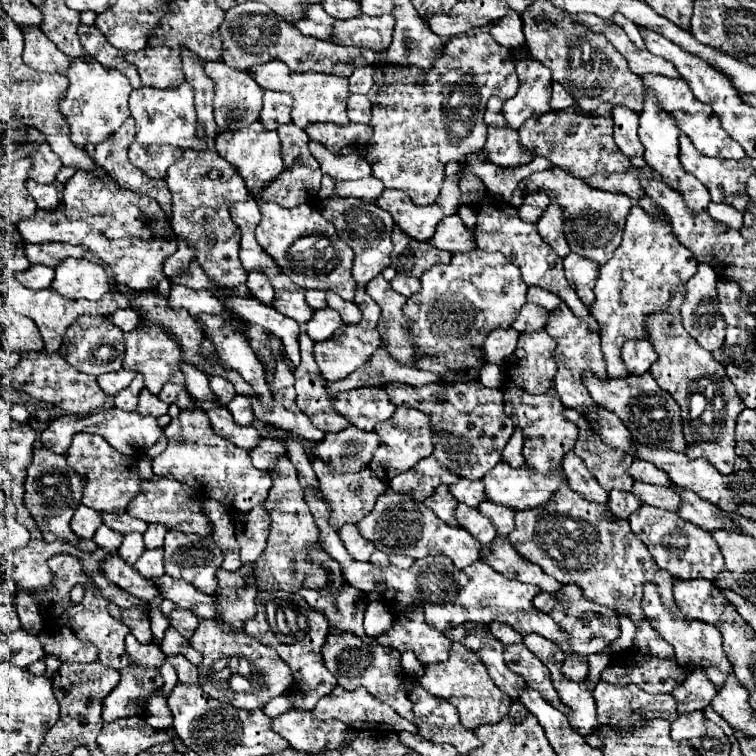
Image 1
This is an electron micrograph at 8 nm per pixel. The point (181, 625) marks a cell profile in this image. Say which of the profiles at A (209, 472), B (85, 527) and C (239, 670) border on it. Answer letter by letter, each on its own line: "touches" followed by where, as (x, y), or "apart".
A: apart
B: apart
C: touches (195, 630)

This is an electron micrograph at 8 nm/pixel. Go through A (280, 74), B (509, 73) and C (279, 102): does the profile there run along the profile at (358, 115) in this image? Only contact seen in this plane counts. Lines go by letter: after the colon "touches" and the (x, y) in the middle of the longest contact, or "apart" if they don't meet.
A: touches (346, 109)
B: touches (371, 108)
C: apart

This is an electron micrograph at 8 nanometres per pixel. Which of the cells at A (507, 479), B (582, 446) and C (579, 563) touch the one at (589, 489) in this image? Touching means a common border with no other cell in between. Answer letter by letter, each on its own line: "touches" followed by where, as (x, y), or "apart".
A: touches (564, 476)
B: touches (589, 471)
C: touches (583, 496)

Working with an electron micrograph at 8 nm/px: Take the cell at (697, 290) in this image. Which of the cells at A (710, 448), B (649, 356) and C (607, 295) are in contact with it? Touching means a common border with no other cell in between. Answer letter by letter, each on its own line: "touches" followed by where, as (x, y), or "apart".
A: touches (683, 325)
B: apart
C: touches (693, 275)

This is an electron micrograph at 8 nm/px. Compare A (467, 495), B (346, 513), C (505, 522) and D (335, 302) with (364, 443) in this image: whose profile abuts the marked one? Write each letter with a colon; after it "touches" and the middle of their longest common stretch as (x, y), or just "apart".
A: apart
B: touches (338, 473)
C: apart
D: apart

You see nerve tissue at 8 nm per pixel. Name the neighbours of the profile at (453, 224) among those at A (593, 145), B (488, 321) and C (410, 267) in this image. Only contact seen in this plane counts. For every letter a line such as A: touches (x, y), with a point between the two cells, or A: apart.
A: apart
B: touches (465, 252)
C: touches (439, 248)

